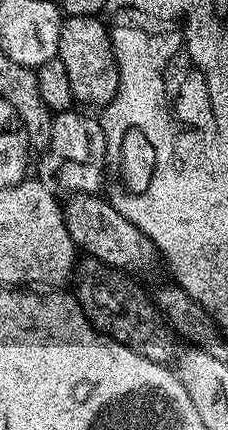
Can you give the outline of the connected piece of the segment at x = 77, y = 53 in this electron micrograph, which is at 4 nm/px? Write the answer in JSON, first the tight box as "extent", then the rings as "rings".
{"extent":[56,17,119,108],"rings":[[[66,17],[59,32],[56,58],[63,64],[63,68],[67,68],[67,81],[71,84],[74,103],[85,108],[103,108],[117,95],[119,68],[113,55],[108,25],[100,17]]]}

